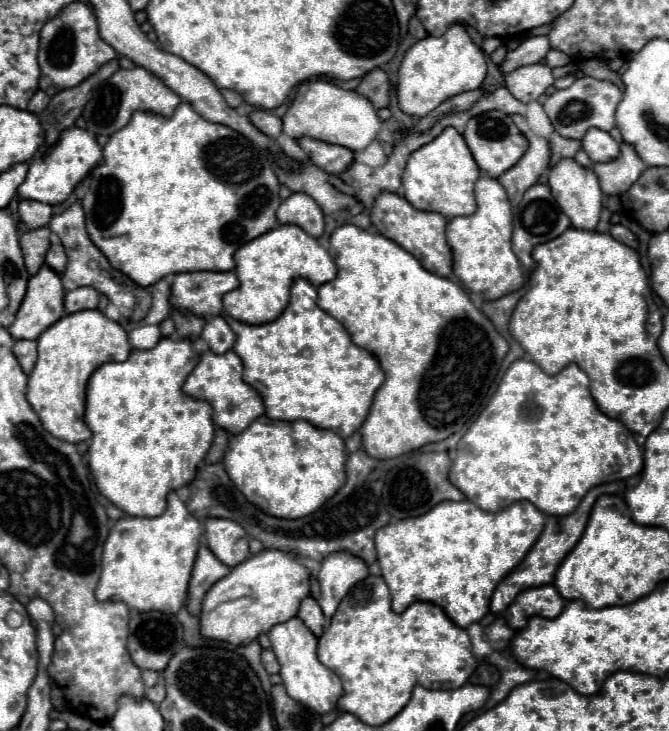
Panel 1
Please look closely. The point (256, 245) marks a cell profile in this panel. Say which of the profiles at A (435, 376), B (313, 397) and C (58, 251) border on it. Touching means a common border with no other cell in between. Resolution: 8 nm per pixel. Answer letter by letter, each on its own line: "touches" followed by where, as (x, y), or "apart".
A: touches (335, 266)
B: touches (283, 309)
C: apart

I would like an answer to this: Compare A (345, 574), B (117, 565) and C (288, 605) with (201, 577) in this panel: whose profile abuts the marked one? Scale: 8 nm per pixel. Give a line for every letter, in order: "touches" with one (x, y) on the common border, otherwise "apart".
A: apart
B: touches (191, 574)
C: touches (209, 589)

